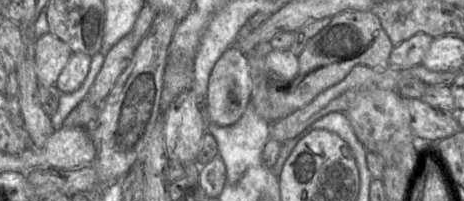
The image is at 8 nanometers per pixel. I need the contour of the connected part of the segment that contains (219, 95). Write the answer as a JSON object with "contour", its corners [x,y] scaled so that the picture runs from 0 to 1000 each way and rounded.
{"contour":[[[506,224],[496,229],[463,313],[448,408],[442,592],[472,622],[511,607],[541,498],[543,408],[532,279]]]}

